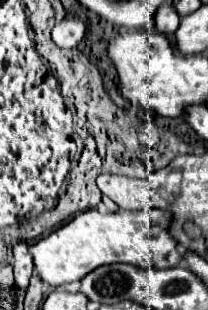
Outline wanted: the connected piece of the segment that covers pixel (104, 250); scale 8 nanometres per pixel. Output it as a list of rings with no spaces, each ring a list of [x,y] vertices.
[[[87,210],[77,214],[69,224],[51,232],[47,238],[41,238],[37,244],[29,246],[29,252],[37,264],[37,276],[53,288],[81,280],[103,264],[125,262],[141,268],[171,268],[181,262],[181,254],[175,248],[175,240],[165,232],[169,220],[169,214],[159,210],[119,210],[115,214]]]

